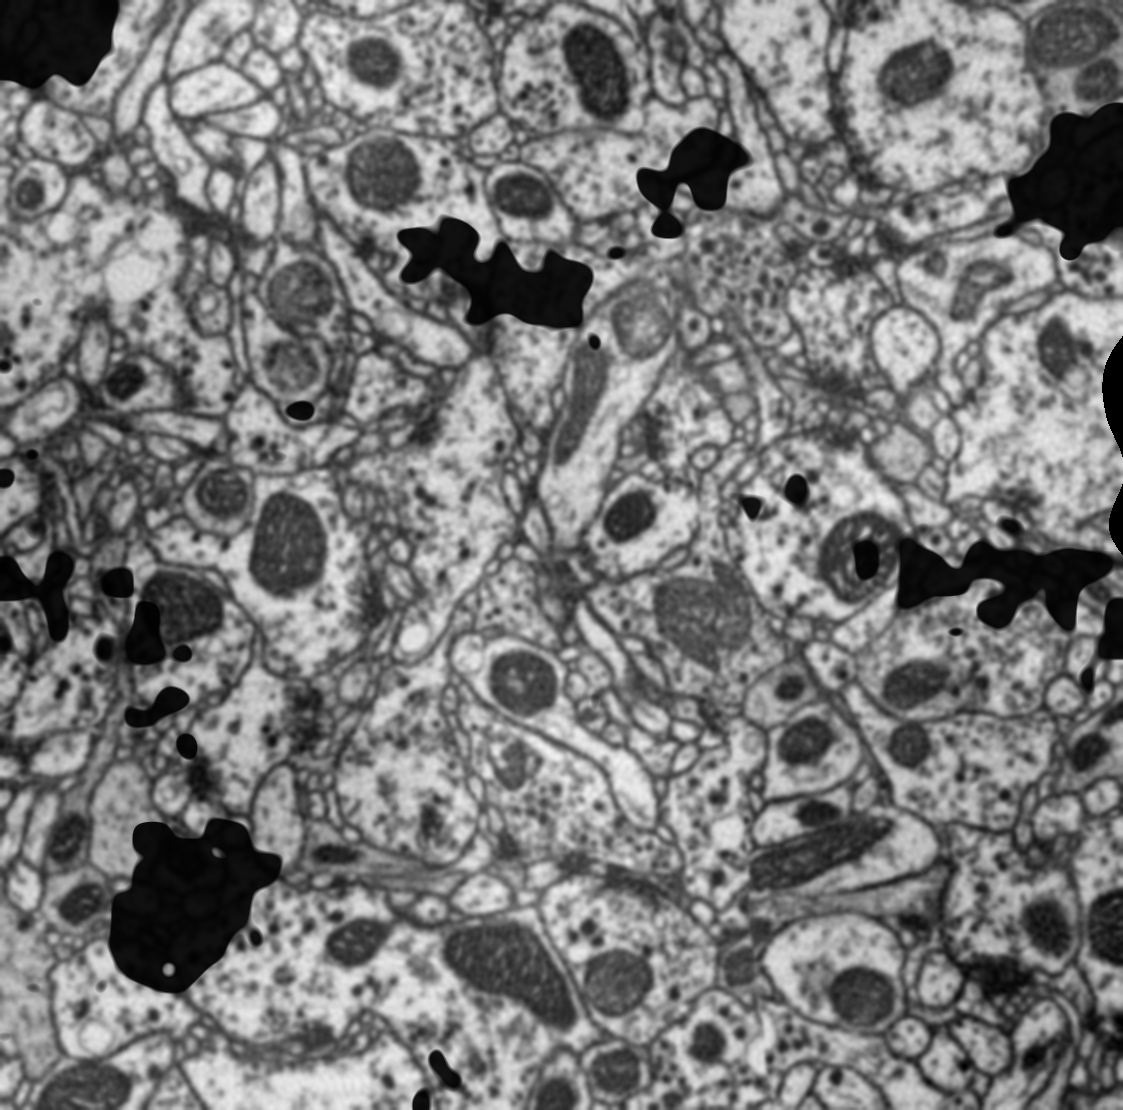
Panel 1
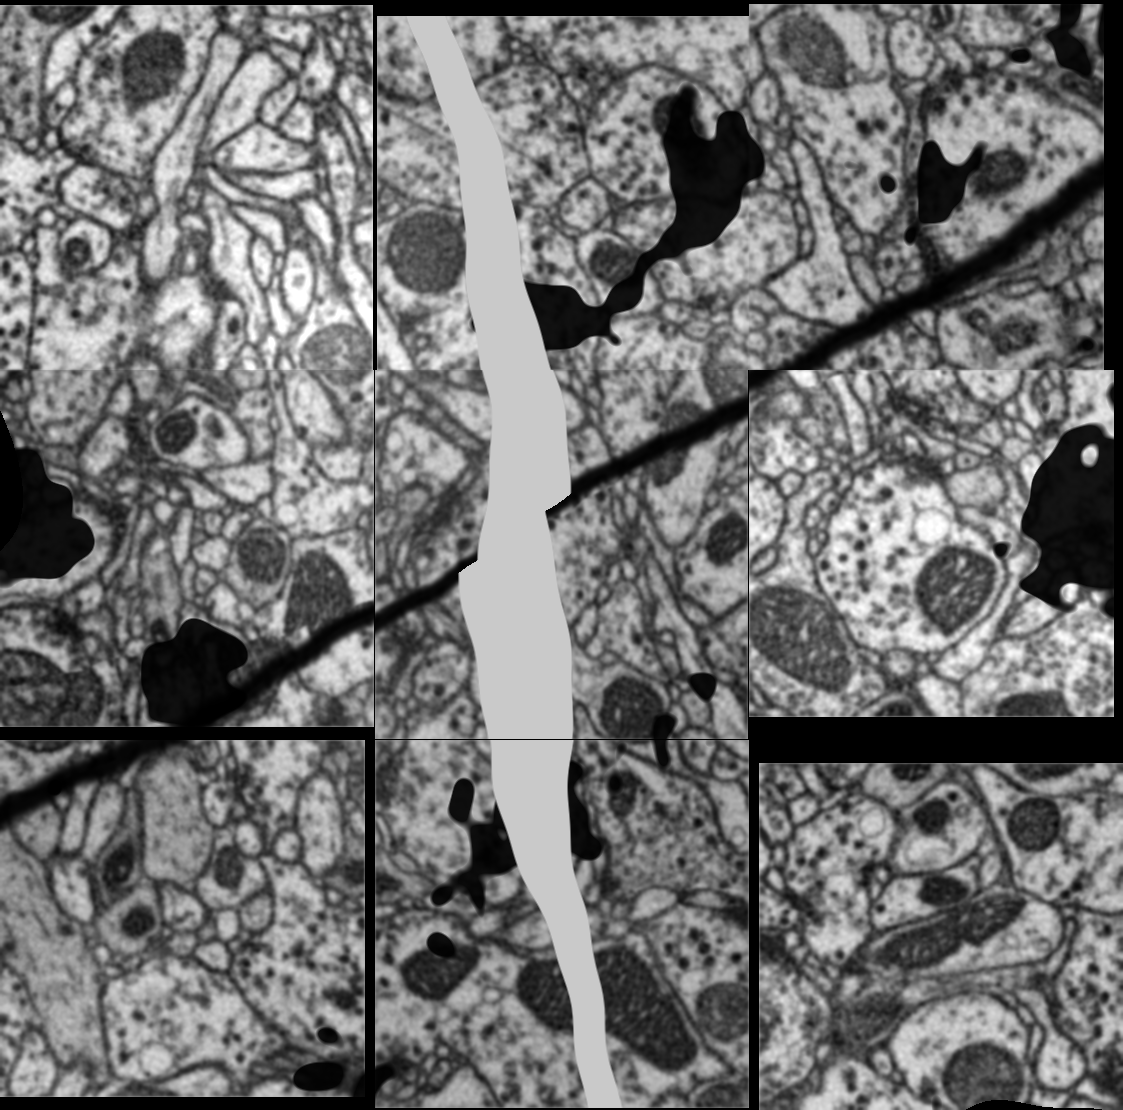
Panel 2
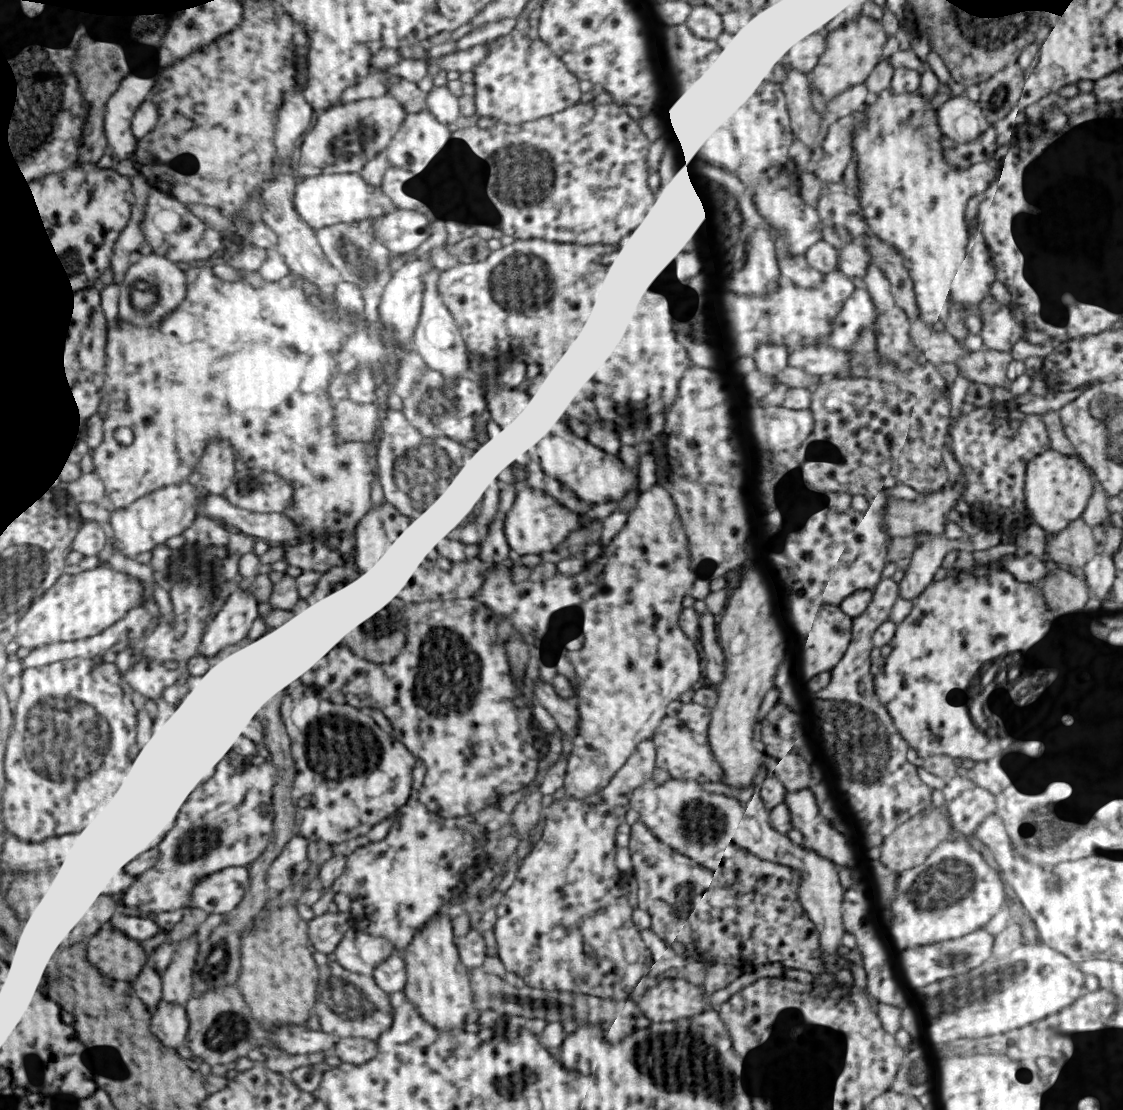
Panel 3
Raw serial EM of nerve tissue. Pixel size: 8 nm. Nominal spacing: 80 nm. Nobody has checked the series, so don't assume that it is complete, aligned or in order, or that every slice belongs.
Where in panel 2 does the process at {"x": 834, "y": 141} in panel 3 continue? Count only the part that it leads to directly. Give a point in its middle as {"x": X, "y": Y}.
{"x": 764, "y": 100}

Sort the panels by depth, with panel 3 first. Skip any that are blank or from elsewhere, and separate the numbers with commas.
3, 1, 2

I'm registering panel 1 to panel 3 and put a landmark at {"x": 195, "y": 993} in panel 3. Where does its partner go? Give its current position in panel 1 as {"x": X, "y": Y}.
{"x": 48, "y": 862}

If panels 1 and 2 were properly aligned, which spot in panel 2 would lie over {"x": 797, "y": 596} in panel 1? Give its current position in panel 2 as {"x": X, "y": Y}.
{"x": 891, "y": 628}

